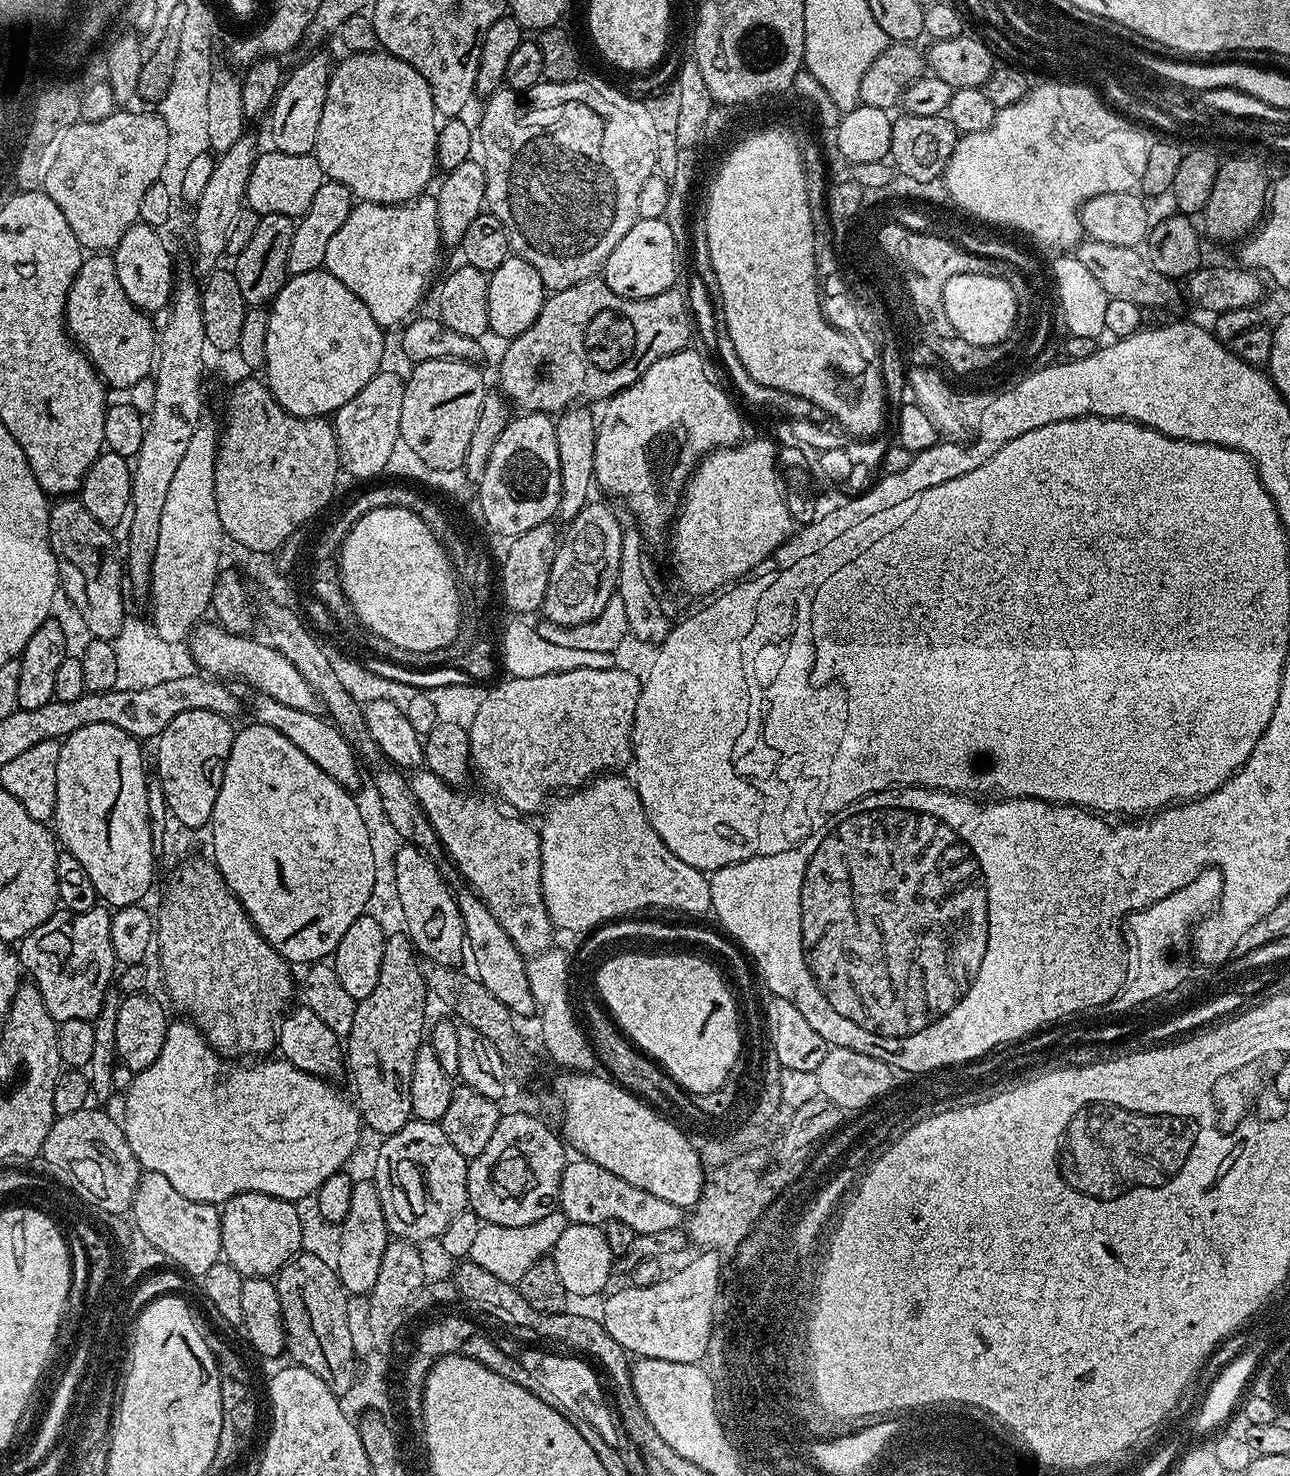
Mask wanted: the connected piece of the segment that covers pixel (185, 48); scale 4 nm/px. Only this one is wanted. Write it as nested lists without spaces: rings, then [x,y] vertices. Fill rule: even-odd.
[[[197,43],[179,45],[174,74],[170,88],[163,100],[158,104],[159,115],[167,124],[168,140],[166,159],[159,174],[158,183],[165,187],[174,198],[181,194],[183,177],[193,159],[206,151],[204,122],[206,119],[206,72],[200,62],[206,58],[206,52]]]

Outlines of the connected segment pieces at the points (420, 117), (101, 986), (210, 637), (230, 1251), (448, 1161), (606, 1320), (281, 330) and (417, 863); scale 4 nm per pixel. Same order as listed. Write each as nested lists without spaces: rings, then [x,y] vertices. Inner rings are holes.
[[[373,50],[370,52],[354,52],[345,55],[345,60],[341,64],[335,65],[330,86],[326,90],[326,106],[322,106],[322,122],[318,122],[318,138],[314,155],[318,163],[322,166],[327,179],[338,182],[351,190],[353,197],[357,201],[365,204],[404,204],[408,200],[414,200],[417,196],[423,196],[429,191],[428,183],[432,180],[432,175],[437,175],[438,165],[436,162],[436,143],[438,142],[438,113],[434,106],[434,98],[430,94],[430,86],[414,66],[402,62],[397,56],[390,55],[383,50]]]
[[[97,906],[85,912],[57,910],[49,920],[42,922],[42,926],[38,926],[30,935],[19,941],[18,955],[23,971],[27,975],[28,972],[32,975],[29,976],[31,983],[38,986],[42,994],[42,1002],[46,1002],[46,1010],[50,1010],[50,1018],[58,1022],[95,1021],[102,1010],[104,996],[113,987],[114,973],[118,968],[114,946],[110,942],[111,925],[112,912],[104,906]]]
[[[204,620],[192,629],[192,635],[186,643],[197,667],[207,675],[220,680],[228,678],[241,678],[252,686],[257,693],[272,697],[284,706],[302,710],[303,713],[315,716],[327,715],[327,708],[309,683],[303,678],[301,672],[277,648],[265,641],[254,640],[252,636],[230,634],[220,625]]]
[[[247,1192],[225,1200],[220,1214],[223,1259],[245,1278],[275,1277],[280,1267],[301,1251],[303,1222],[300,1213],[301,1209],[293,1201],[261,1192]]]
[[[409,1120],[406,1126],[402,1126],[402,1130],[395,1132],[393,1136],[383,1137],[380,1149],[376,1152],[376,1176],[374,1175],[374,1183],[378,1190],[378,1198],[382,1198],[382,1210],[386,1214],[386,1222],[388,1223],[389,1233],[393,1237],[413,1242],[421,1242],[420,1240],[439,1241],[440,1236],[446,1230],[446,1226],[450,1226],[450,1222],[454,1222],[454,1218],[458,1218],[458,1214],[462,1214],[468,1208],[468,1162],[469,1157],[458,1154],[458,1150],[450,1142],[450,1138],[446,1138],[446,1134],[440,1129],[439,1123],[430,1120]]]
[[[708,1254],[692,1262],[682,1274],[674,1272],[665,1275],[658,1283],[649,1288],[620,1288],[604,1304],[602,1323],[604,1329],[629,1354],[644,1359],[646,1357],[662,1358],[663,1361],[686,1362],[694,1364],[703,1361],[708,1354],[712,1327],[708,1325],[709,1297],[714,1294],[716,1286],[716,1256]]]
[[[327,270],[289,276],[282,290],[272,301],[270,326],[266,330],[266,362],[264,368],[268,389],[274,394],[276,401],[290,414],[295,416],[327,417],[335,414],[374,374],[381,371],[384,360],[385,329],[374,322],[370,310],[366,310],[362,298],[353,294],[334,274]]]
[[[402,846],[397,852],[396,874],[399,901],[405,914],[406,935],[417,953],[425,960],[433,960],[442,966],[455,968],[466,956],[464,923],[456,905],[453,889],[444,885],[437,863],[425,852],[411,846]]]

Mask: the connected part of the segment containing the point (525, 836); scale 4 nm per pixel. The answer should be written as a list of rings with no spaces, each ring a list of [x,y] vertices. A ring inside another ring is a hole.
[[[413,771],[410,783],[414,798],[418,798],[418,806],[422,806],[426,818],[430,818],[430,826],[434,826],[447,859],[456,863],[463,883],[486,902],[490,914],[498,918],[498,926],[510,934],[510,942],[518,946],[525,958],[553,947],[554,925],[542,888],[539,831],[524,821],[527,819],[507,811],[499,812],[494,805],[476,796],[467,796],[460,792],[464,790],[447,784],[433,772]]]

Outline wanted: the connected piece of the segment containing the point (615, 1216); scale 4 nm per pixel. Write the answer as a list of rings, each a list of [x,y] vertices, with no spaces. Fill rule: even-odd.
[[[583,1158],[572,1159],[564,1165],[558,1205],[571,1223],[603,1226],[611,1220],[617,1220],[626,1222],[626,1226],[630,1226],[636,1235],[674,1230],[685,1223],[685,1209],[674,1206],[674,1202],[665,1202],[663,1198],[650,1194],[650,1190],[630,1186],[630,1182],[618,1178],[618,1174],[610,1174],[610,1170],[598,1166],[598,1162]]]

